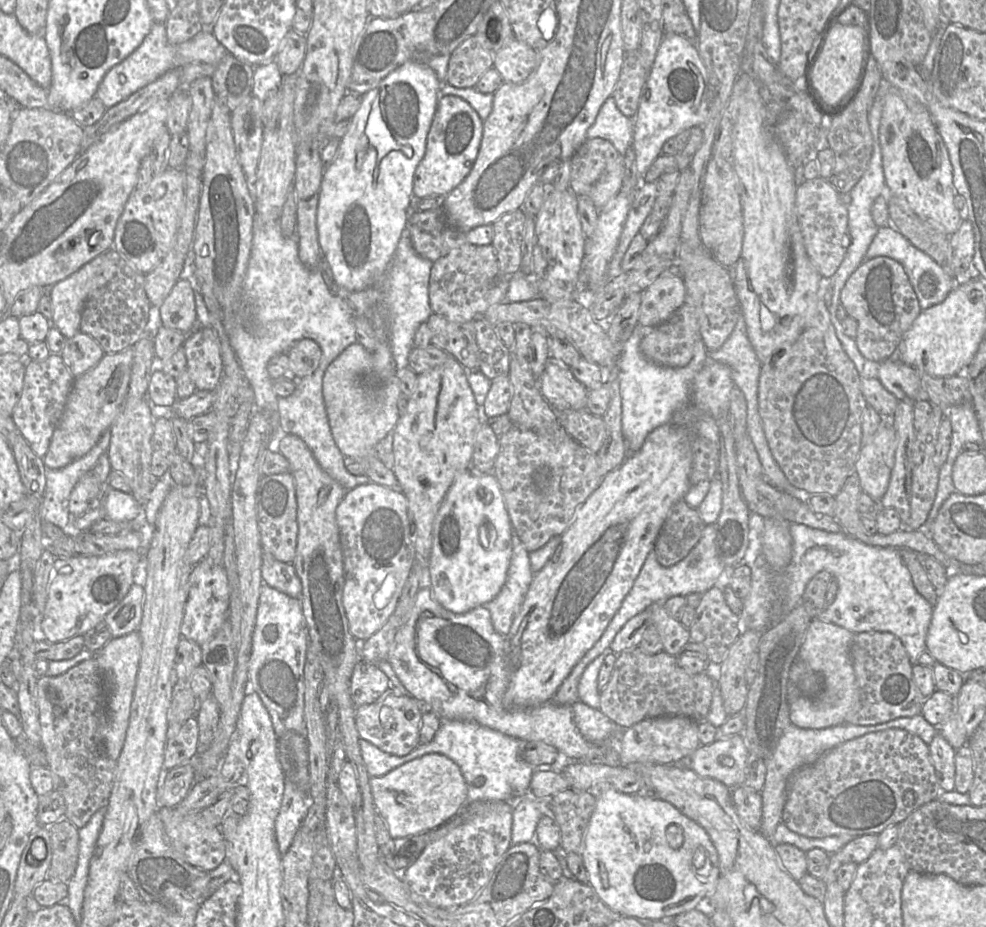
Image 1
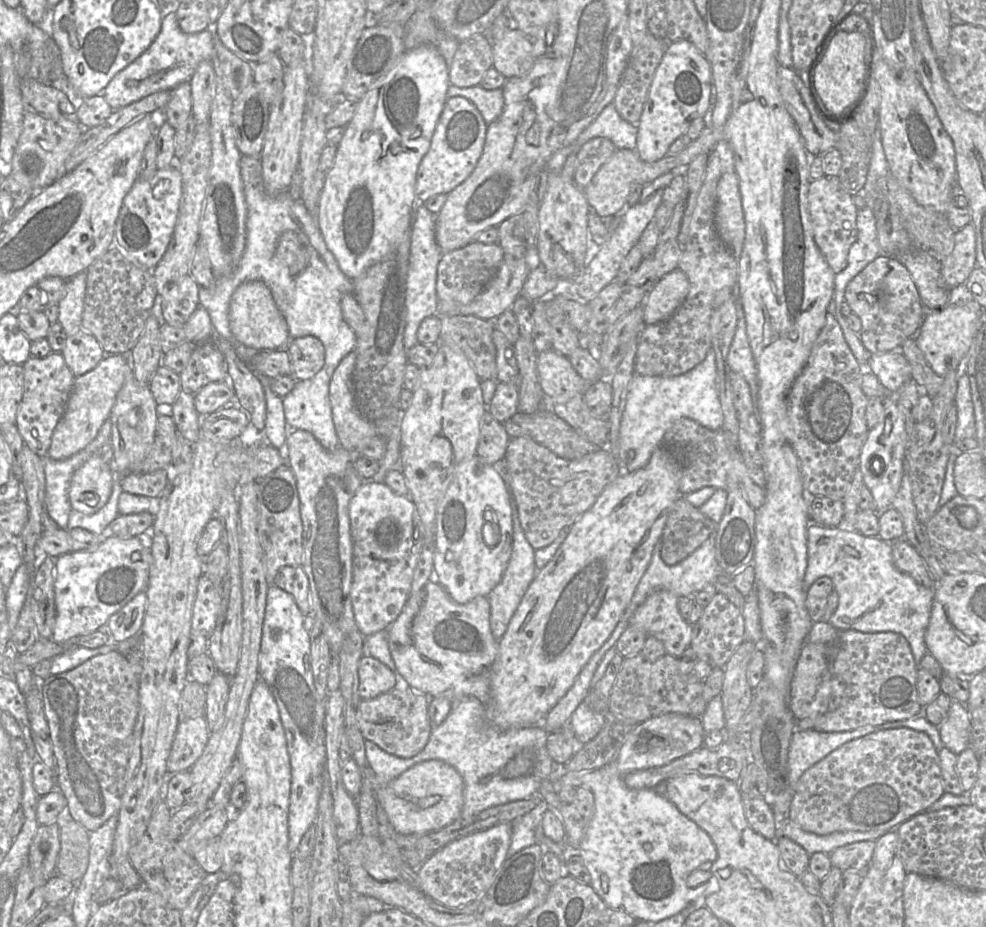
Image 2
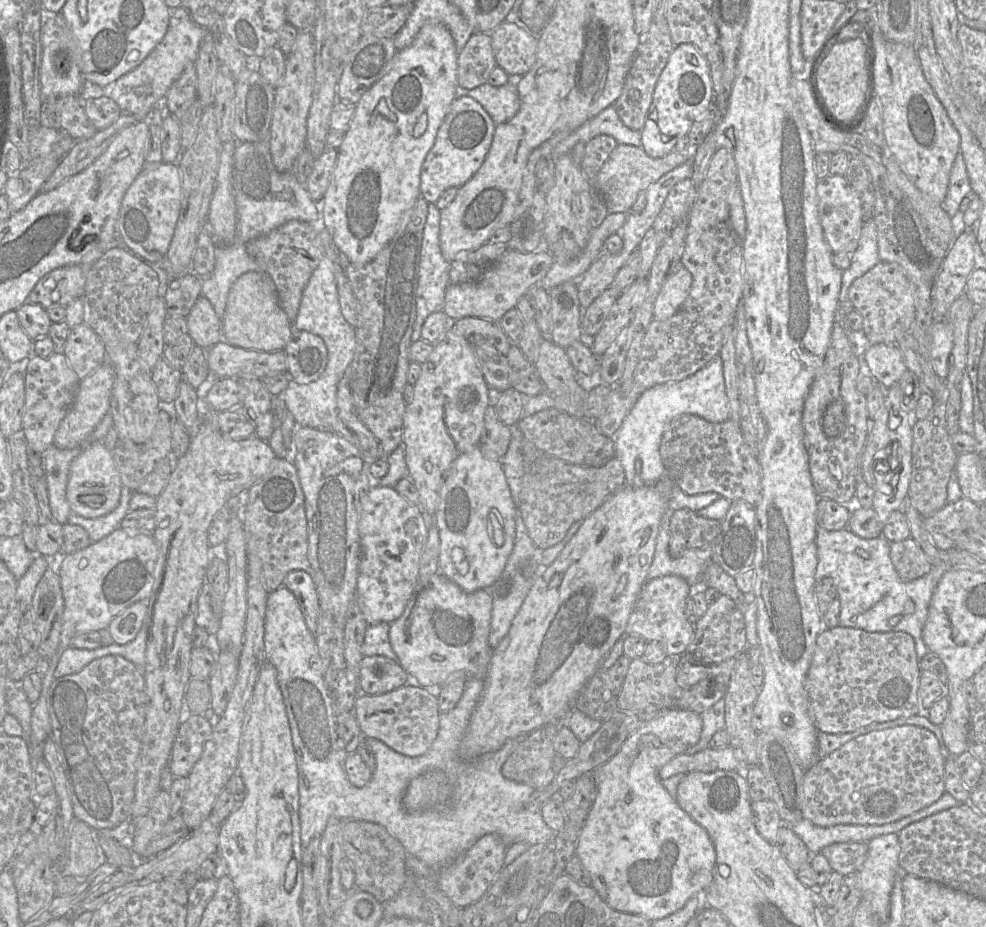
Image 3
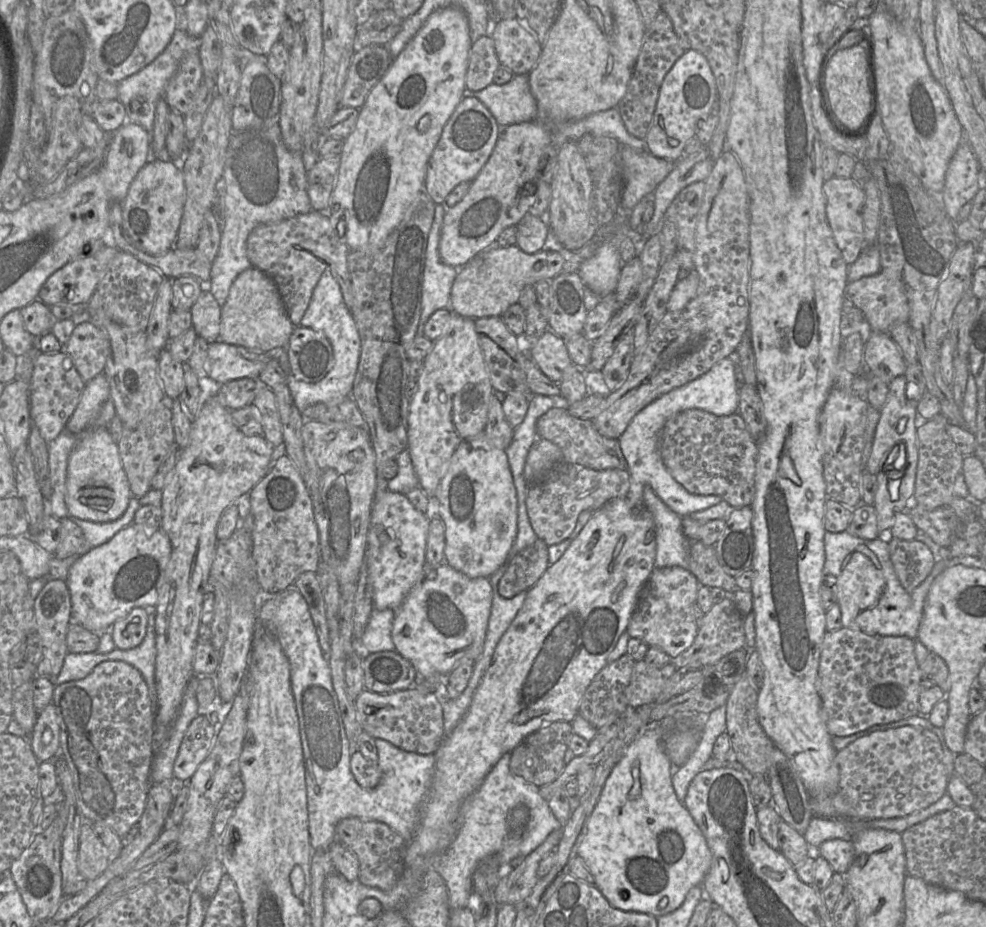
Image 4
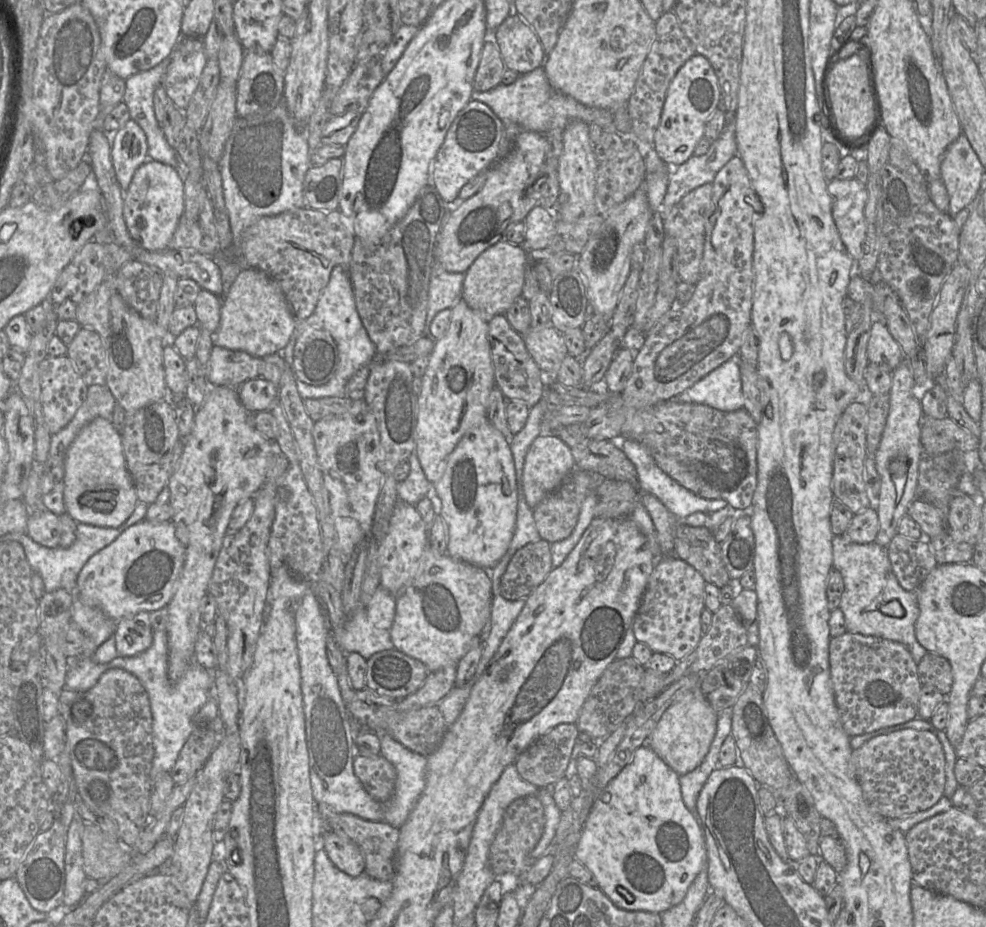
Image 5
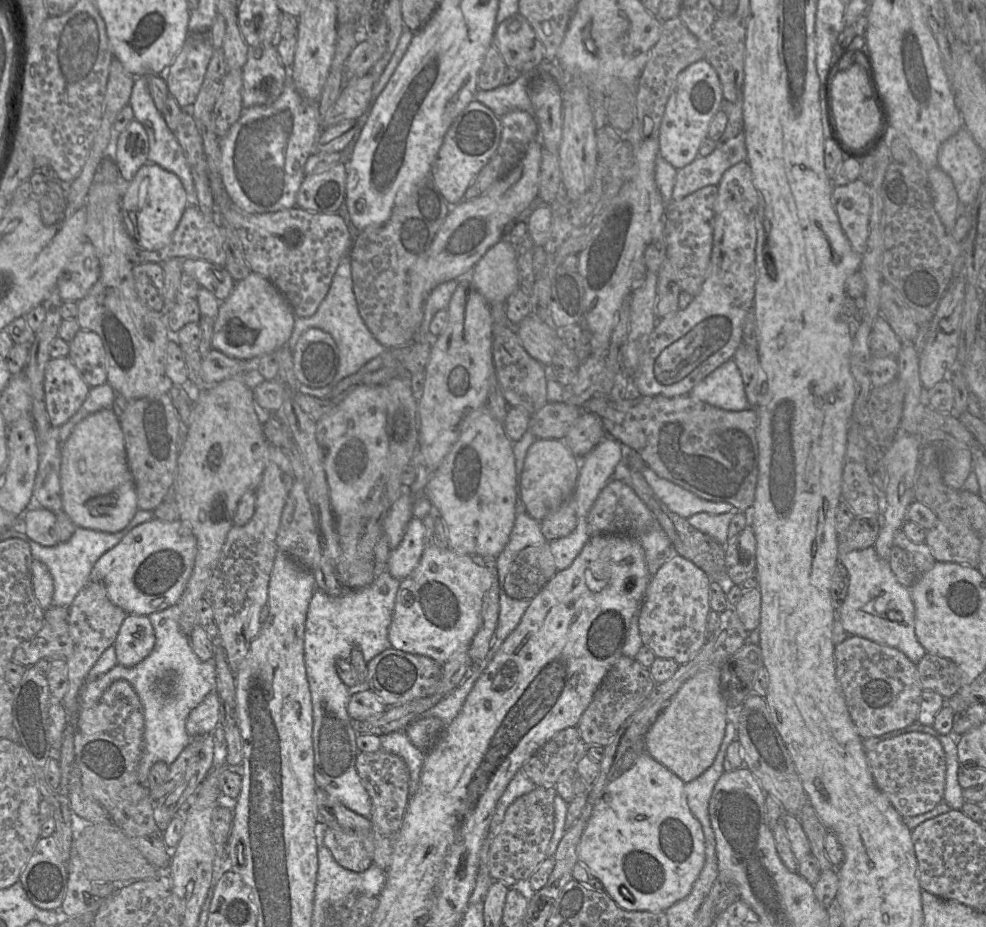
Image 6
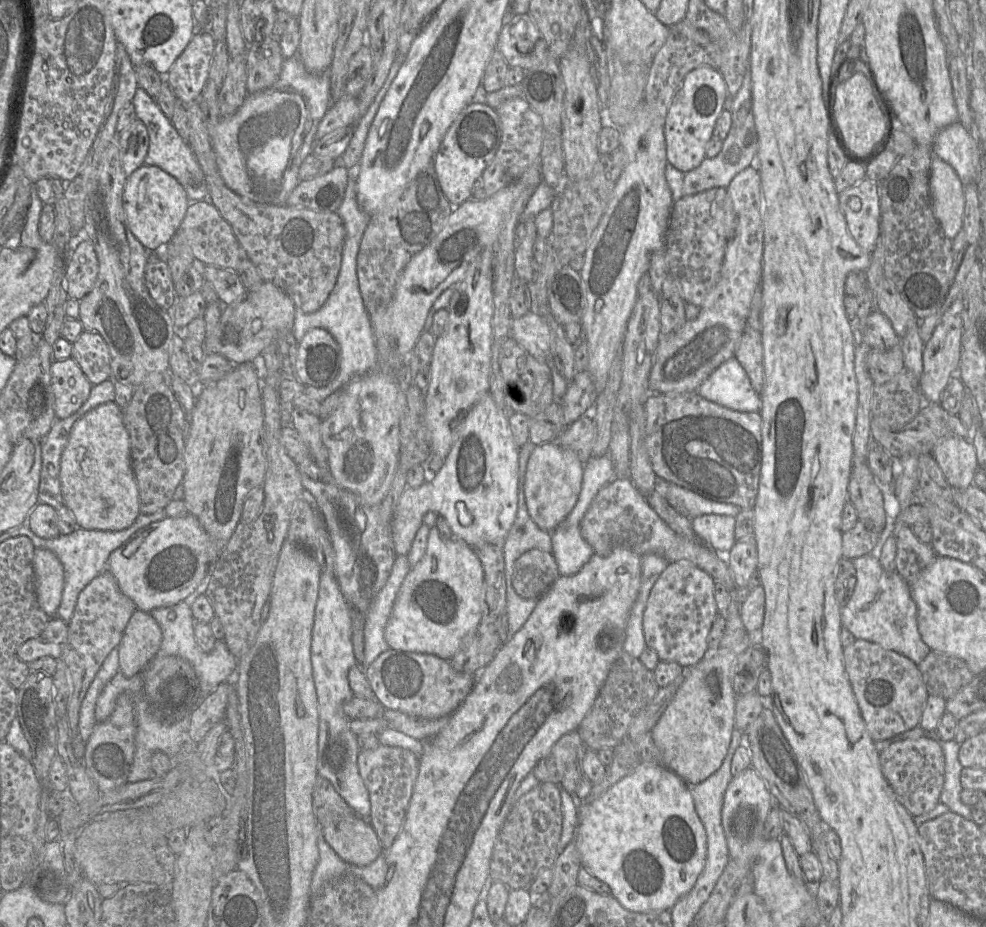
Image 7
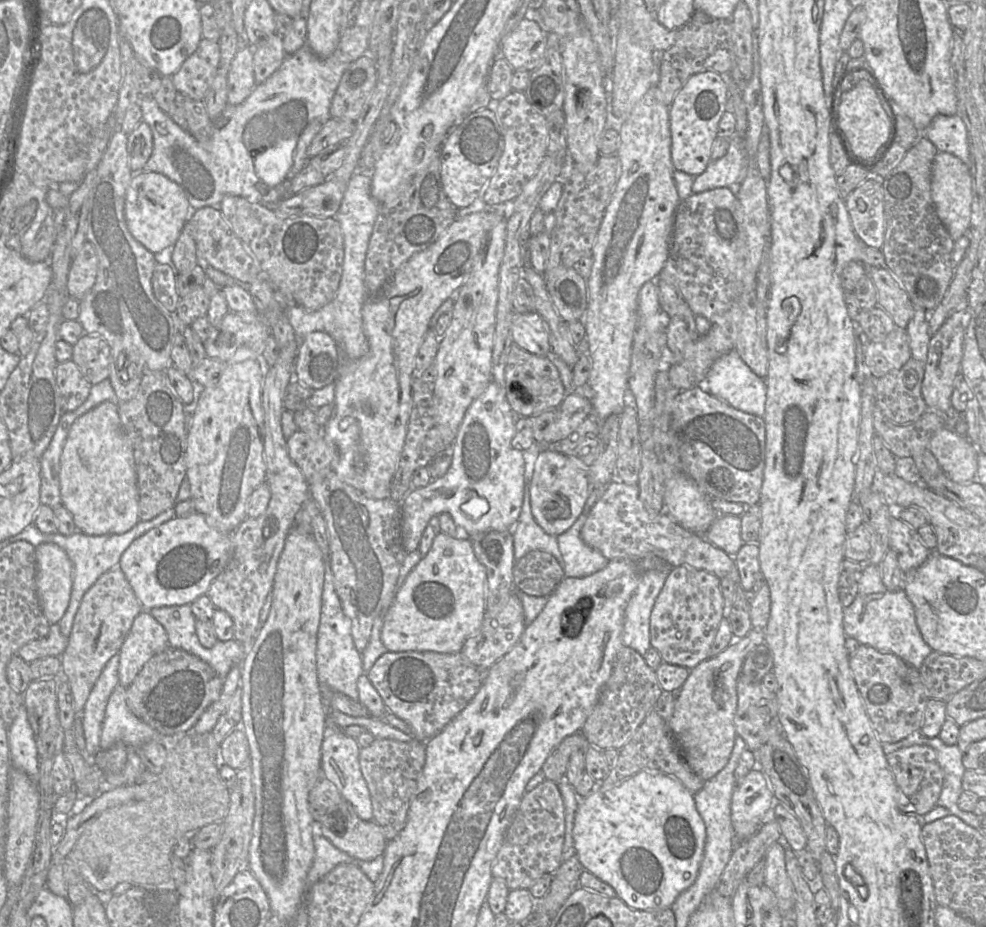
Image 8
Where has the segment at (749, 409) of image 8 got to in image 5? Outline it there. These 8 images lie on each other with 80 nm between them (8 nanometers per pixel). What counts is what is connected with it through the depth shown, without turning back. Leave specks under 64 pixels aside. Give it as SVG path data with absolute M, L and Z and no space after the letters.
M727 360L676 398L683 403L704 404L719 411L743 409L739 364Z

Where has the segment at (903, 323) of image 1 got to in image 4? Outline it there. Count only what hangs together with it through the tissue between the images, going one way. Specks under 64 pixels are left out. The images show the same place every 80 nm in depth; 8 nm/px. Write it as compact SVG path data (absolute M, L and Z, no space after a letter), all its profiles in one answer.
M881 269L875 275L848 282L845 297L861 310L871 331L889 333L892 327L909 320L910 308L904 286L897 274L891 270Z

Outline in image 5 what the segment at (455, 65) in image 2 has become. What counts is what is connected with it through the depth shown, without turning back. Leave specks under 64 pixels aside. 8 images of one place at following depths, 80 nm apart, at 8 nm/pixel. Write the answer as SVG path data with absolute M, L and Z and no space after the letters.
M484 42L479 65L473 81L475 91L488 91L501 84L501 77L506 66L495 43Z

